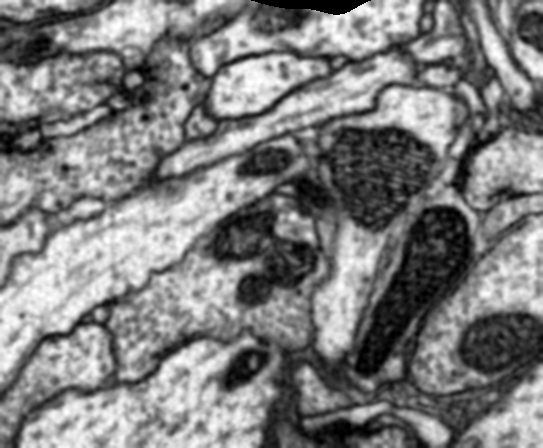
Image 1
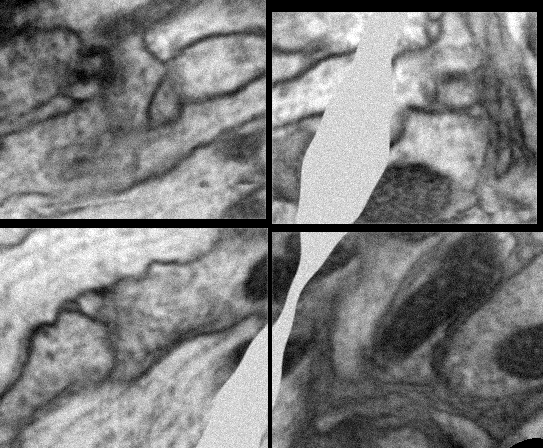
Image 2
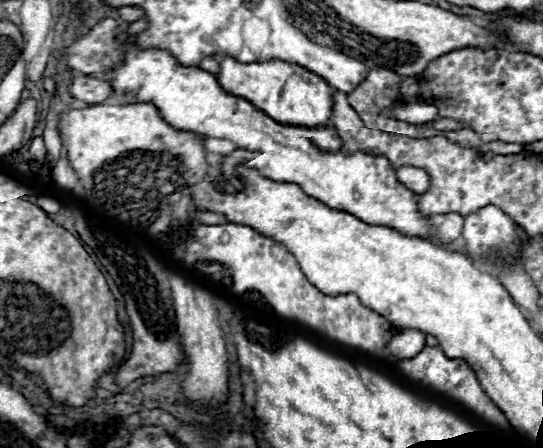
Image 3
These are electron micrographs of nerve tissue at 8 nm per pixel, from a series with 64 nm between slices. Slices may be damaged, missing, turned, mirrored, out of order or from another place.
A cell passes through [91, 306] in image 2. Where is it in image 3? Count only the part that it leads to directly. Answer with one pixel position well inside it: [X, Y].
[407, 344]

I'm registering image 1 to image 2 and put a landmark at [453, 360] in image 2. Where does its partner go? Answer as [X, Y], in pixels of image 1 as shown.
[422, 355]

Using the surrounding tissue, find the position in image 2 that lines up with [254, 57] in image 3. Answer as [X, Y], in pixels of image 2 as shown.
[277, 44]

